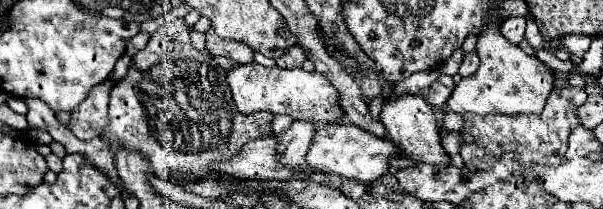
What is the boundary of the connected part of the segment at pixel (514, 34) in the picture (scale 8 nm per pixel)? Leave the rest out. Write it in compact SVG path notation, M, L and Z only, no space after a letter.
M508 18L508 20L502 22L500 32L508 42L520 44L524 40L524 28L526 28L526 20L524 18Z

